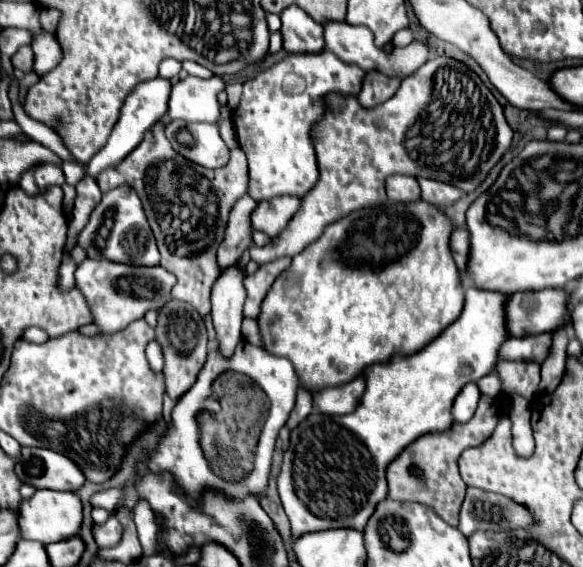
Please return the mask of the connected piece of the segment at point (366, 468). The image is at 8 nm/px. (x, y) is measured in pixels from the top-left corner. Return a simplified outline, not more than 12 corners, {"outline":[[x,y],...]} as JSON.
{"outline":[[469,288],[429,346],[291,430],[295,538],[365,528],[389,462],[495,368],[509,294]]}

